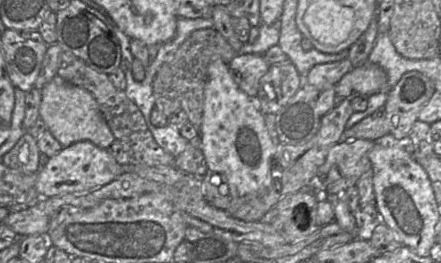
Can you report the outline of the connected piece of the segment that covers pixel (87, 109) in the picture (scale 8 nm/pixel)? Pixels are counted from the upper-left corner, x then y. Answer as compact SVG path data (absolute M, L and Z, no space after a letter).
M57 75L41 89L39 115L63 148L79 141L90 141L99 148L108 149L114 142L113 133L93 95Z

